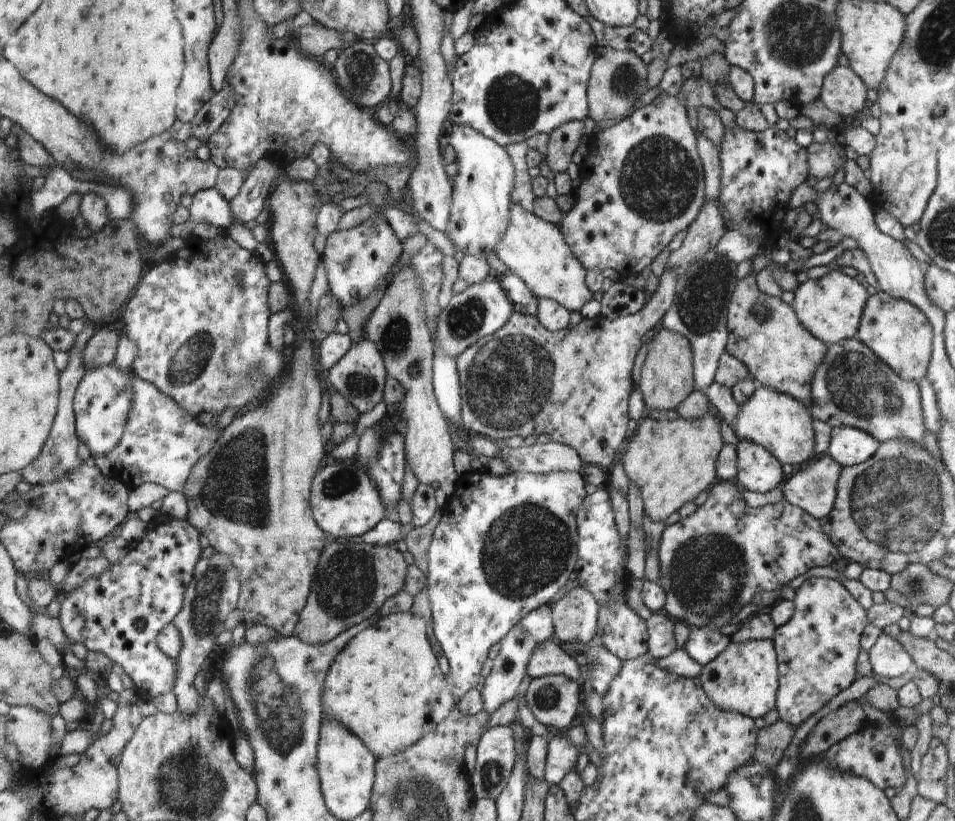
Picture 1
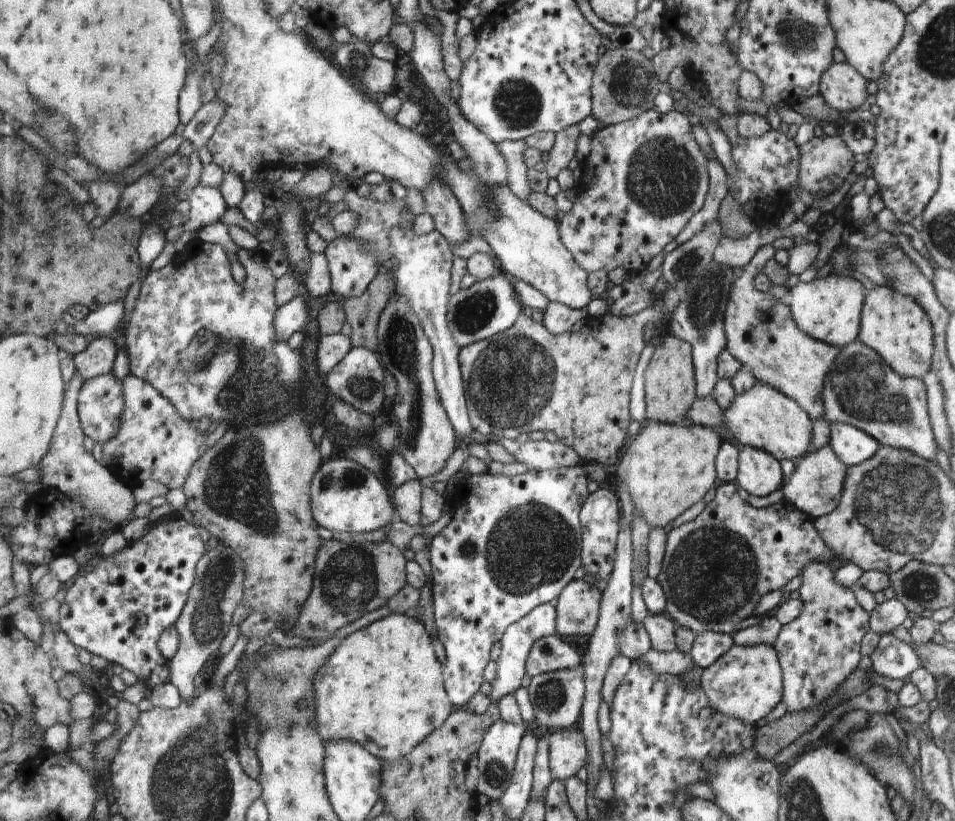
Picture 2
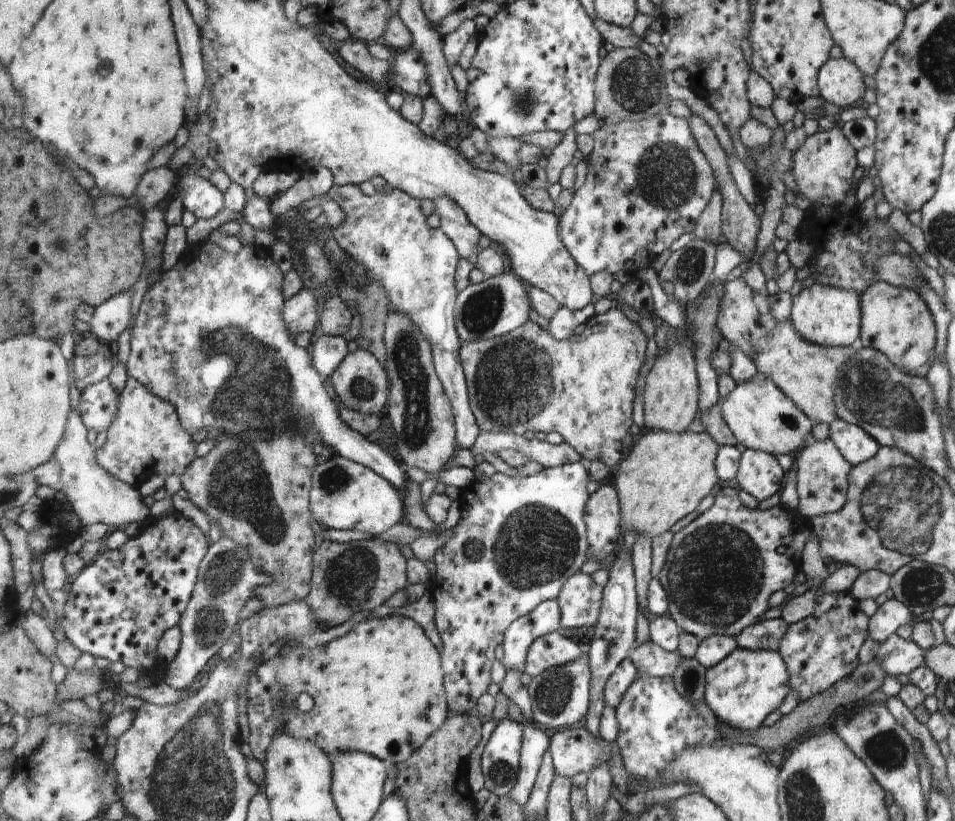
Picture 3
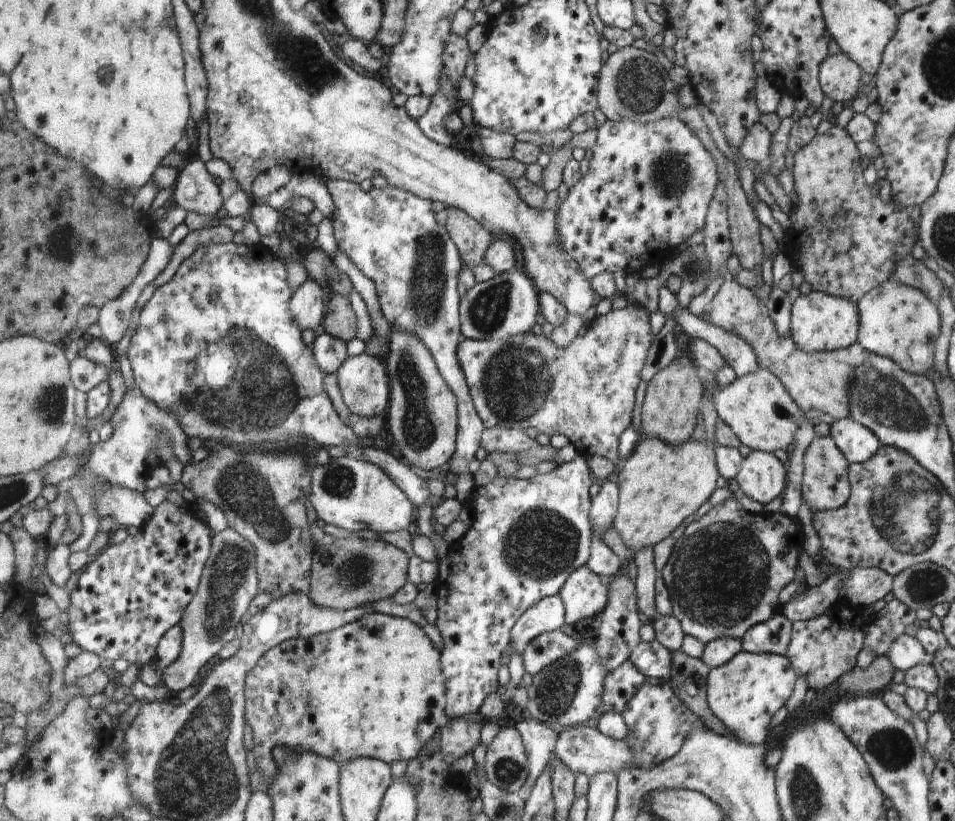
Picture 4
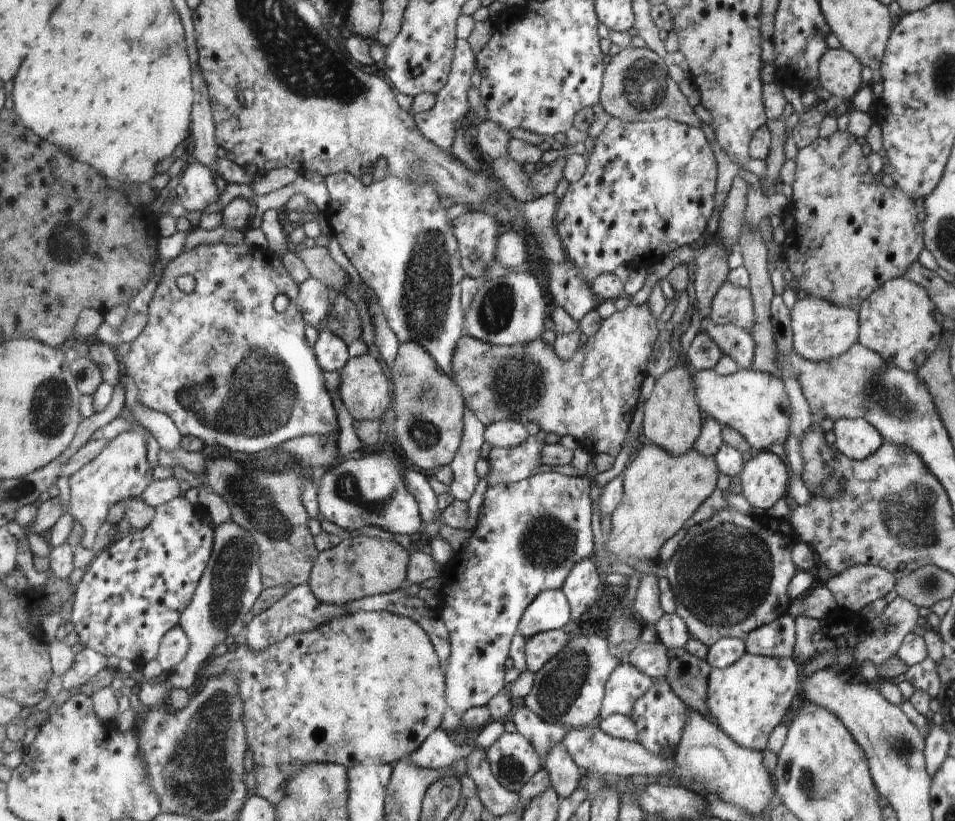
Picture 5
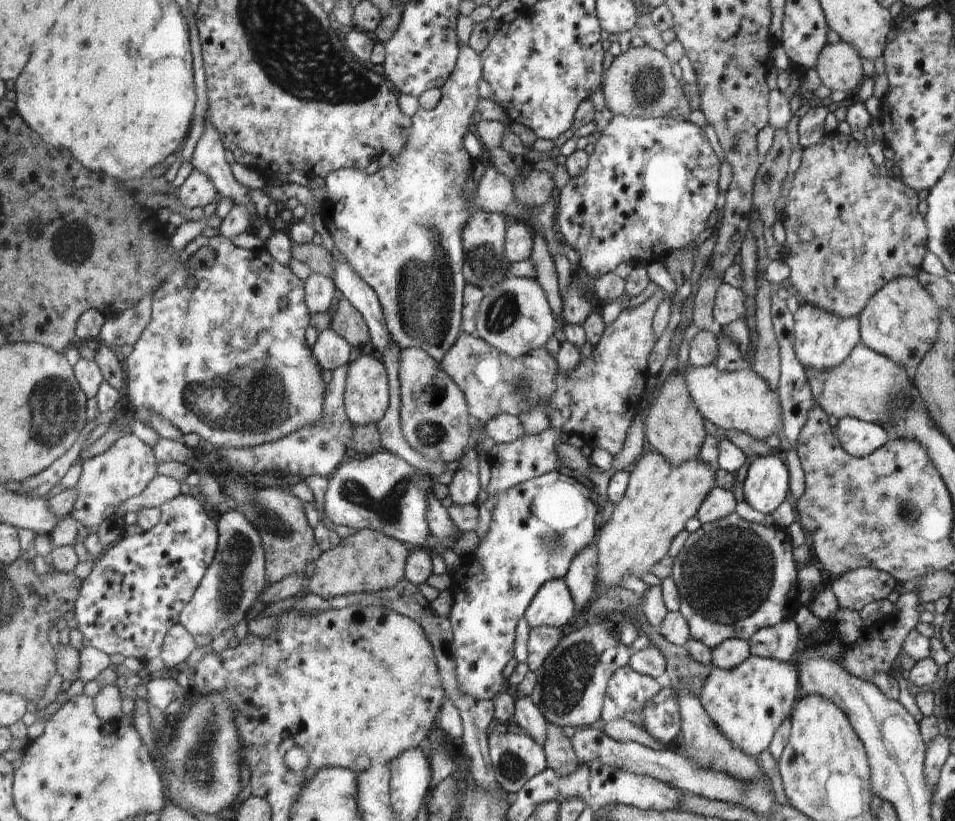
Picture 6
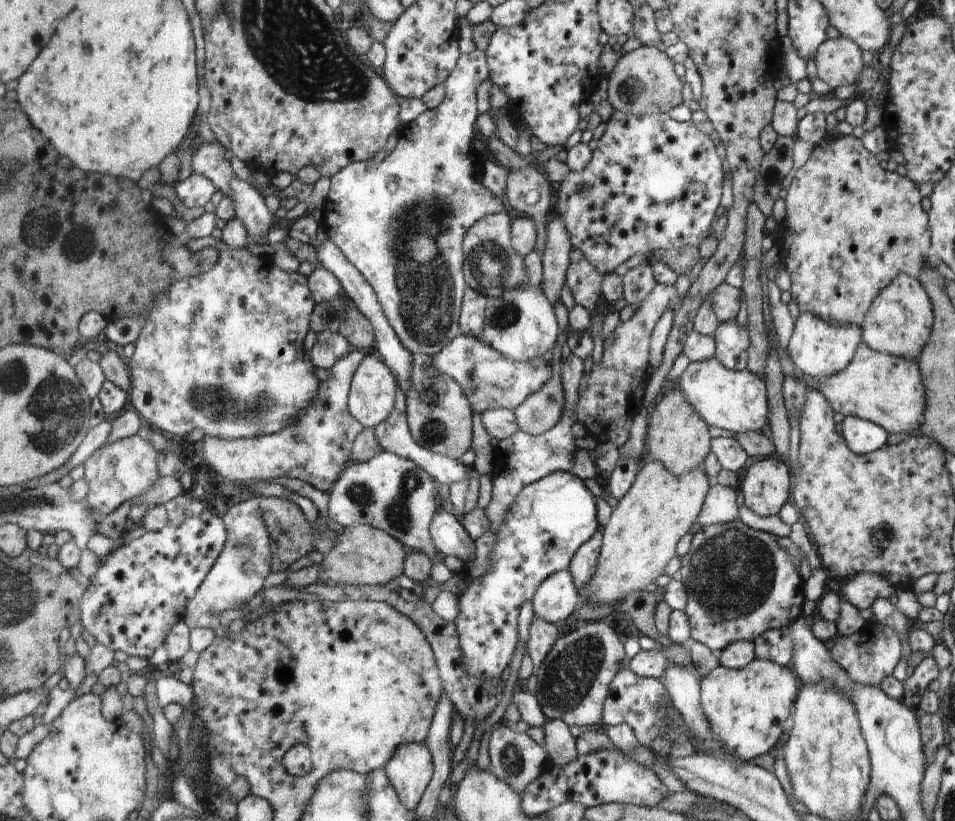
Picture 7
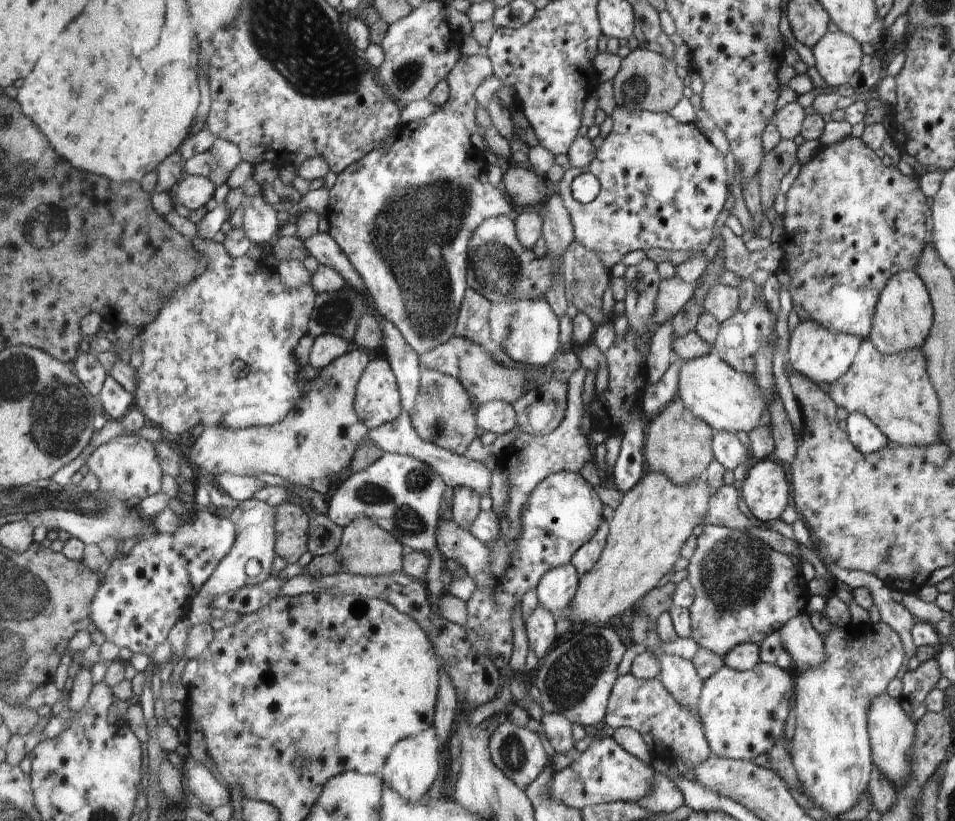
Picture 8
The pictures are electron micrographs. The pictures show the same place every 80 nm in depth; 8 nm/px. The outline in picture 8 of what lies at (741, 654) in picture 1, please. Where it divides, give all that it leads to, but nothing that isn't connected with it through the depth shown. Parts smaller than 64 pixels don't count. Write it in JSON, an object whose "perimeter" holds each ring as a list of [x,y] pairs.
{"perimeter":[[[758,661],[747,671],[722,667],[704,680],[699,702],[699,718],[712,754],[751,761],[767,754],[777,744],[790,714],[792,676],[782,667]]]}

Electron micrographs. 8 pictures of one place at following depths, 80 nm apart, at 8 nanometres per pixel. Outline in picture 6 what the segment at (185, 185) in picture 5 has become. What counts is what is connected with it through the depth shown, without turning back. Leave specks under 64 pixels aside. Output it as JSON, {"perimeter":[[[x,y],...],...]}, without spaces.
{"perimeter":[[[192,169],[184,183],[176,189],[175,196],[186,208],[204,208],[216,198],[216,187],[208,175],[198,169]]]}

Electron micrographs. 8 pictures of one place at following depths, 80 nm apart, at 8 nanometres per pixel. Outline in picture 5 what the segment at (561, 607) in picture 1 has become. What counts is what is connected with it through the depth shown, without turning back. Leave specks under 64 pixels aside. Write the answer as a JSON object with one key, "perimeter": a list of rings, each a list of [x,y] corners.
{"perimeter":[[[592,560],[577,562],[561,588],[571,610],[571,619],[580,619],[592,608],[600,600],[604,586],[603,576],[598,573]]]}

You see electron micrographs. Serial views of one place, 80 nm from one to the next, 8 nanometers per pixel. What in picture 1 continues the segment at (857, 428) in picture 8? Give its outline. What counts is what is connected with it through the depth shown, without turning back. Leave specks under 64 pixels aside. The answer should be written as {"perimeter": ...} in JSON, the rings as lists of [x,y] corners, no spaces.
{"perimeter":[[[848,426],[832,427],[828,452],[842,467],[869,461],[877,454],[881,444],[865,431]]]}

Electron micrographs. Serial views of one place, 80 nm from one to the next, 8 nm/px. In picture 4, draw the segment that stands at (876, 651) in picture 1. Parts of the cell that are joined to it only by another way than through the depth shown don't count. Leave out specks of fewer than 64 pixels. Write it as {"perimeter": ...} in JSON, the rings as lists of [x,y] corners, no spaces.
{"perimeter":[[[905,634],[894,639],[893,646],[886,655],[895,670],[902,670],[902,672],[929,661],[921,642],[918,642],[916,637]]]}

